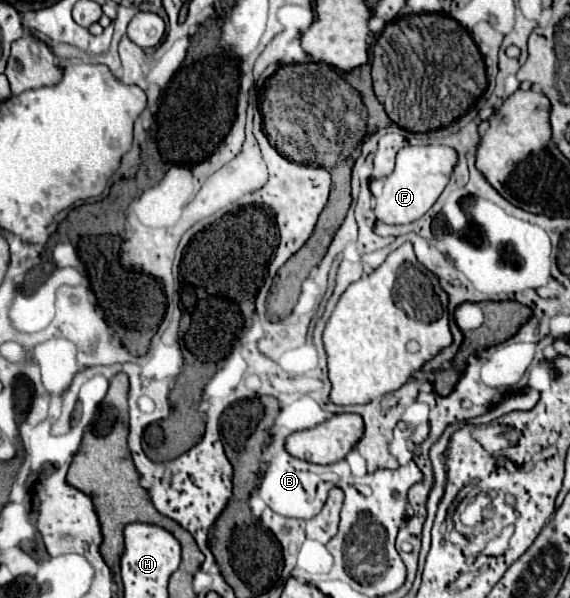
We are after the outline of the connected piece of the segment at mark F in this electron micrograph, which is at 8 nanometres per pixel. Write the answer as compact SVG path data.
M446 145L402 147L396 155L396 167L392 175L384 181L382 195L376 199L374 207L376 219L388 225L404 225L420 219L440 197L454 165L456 165L456 151Z

